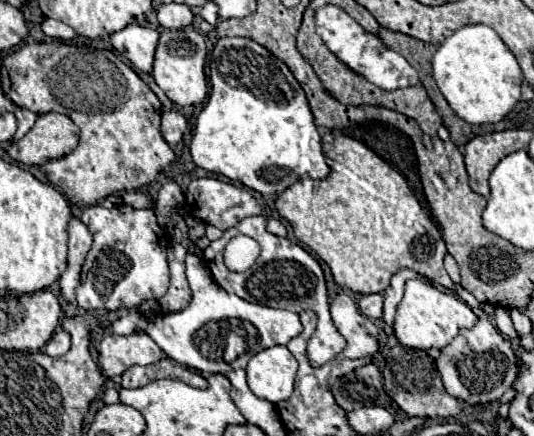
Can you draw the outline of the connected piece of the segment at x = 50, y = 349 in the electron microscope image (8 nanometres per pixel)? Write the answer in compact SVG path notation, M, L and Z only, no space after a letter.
M61 327L55 331L55 335L51 337L51 341L47 343L45 347L45 353L49 357L57 357L57 355L63 355L69 347L69 333L65 333Z

